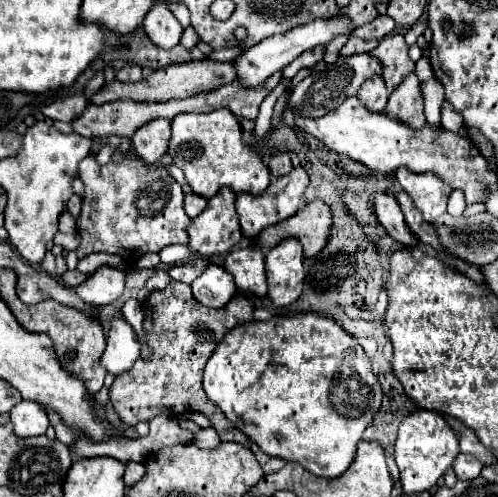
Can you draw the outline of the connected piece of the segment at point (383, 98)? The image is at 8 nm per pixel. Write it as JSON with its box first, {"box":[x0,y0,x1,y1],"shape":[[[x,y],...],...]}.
{"box":[358,76,388,112],"shape":[[[374,76],[368,82],[362,84],[362,88],[358,90],[358,98],[360,102],[366,106],[366,110],[370,112],[384,112],[386,102],[388,102],[388,88],[382,82],[382,76]]]}

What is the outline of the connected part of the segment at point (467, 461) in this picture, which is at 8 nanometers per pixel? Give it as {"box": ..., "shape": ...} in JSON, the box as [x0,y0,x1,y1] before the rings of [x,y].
{"box":[452,454,482,480],"shape":[[[458,454],[458,458],[454,460],[452,468],[454,468],[458,480],[472,480],[472,478],[480,476],[482,464],[470,454]]]}

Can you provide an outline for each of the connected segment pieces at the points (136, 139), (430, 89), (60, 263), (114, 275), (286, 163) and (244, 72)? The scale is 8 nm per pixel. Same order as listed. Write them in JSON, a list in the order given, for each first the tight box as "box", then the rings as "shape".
[{"box":[132,118,170,164],"shape":[[[156,118],[144,124],[138,132],[134,132],[132,146],[146,164],[156,164],[166,154],[168,140],[170,140],[170,120]]]},{"box":[420,78,444,126],"shape":[[[436,78],[424,80],[420,86],[424,96],[424,114],[430,120],[430,126],[440,126],[440,108],[444,102],[444,88]]]},{"box":[40,252,66,278],"shape":[[[48,252],[48,254],[44,256],[44,260],[40,262],[40,266],[42,266],[44,272],[48,272],[50,276],[56,276],[56,278],[66,272],[66,260],[64,260],[62,254],[60,254],[60,256],[54,256],[52,252]]]},{"box":[74,266,124,306],"shape":[[[100,266],[74,290],[84,302],[94,306],[106,306],[120,298],[124,290],[124,272],[114,266]]]},{"box":[268,152,292,178],"shape":[[[280,152],[280,154],[272,156],[270,162],[268,162],[268,168],[270,168],[272,178],[280,178],[280,176],[288,174],[292,170],[292,162],[290,162],[288,152]]]},{"box":[234,16,354,86],"shape":[[[342,16],[342,18],[330,18],[330,20],[314,20],[306,26],[298,26],[286,34],[278,34],[278,36],[270,36],[264,38],[262,42],[250,46],[248,50],[244,50],[242,56],[238,56],[234,60],[234,68],[236,68],[236,80],[242,82],[242,86],[258,86],[262,84],[268,76],[272,76],[274,72],[282,70],[286,64],[290,64],[294,58],[298,58],[304,50],[320,46],[330,42],[332,38],[336,38],[338,34],[350,34],[354,30],[352,22]]]}]

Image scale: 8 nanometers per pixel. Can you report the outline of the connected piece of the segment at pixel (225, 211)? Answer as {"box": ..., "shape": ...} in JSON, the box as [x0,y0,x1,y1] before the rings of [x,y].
{"box":[186,190,242,258],"shape":[[[218,190],[218,194],[208,200],[206,210],[192,218],[186,232],[190,238],[188,248],[196,256],[208,258],[220,252],[228,252],[242,240],[234,200],[236,194],[232,190]]]}

